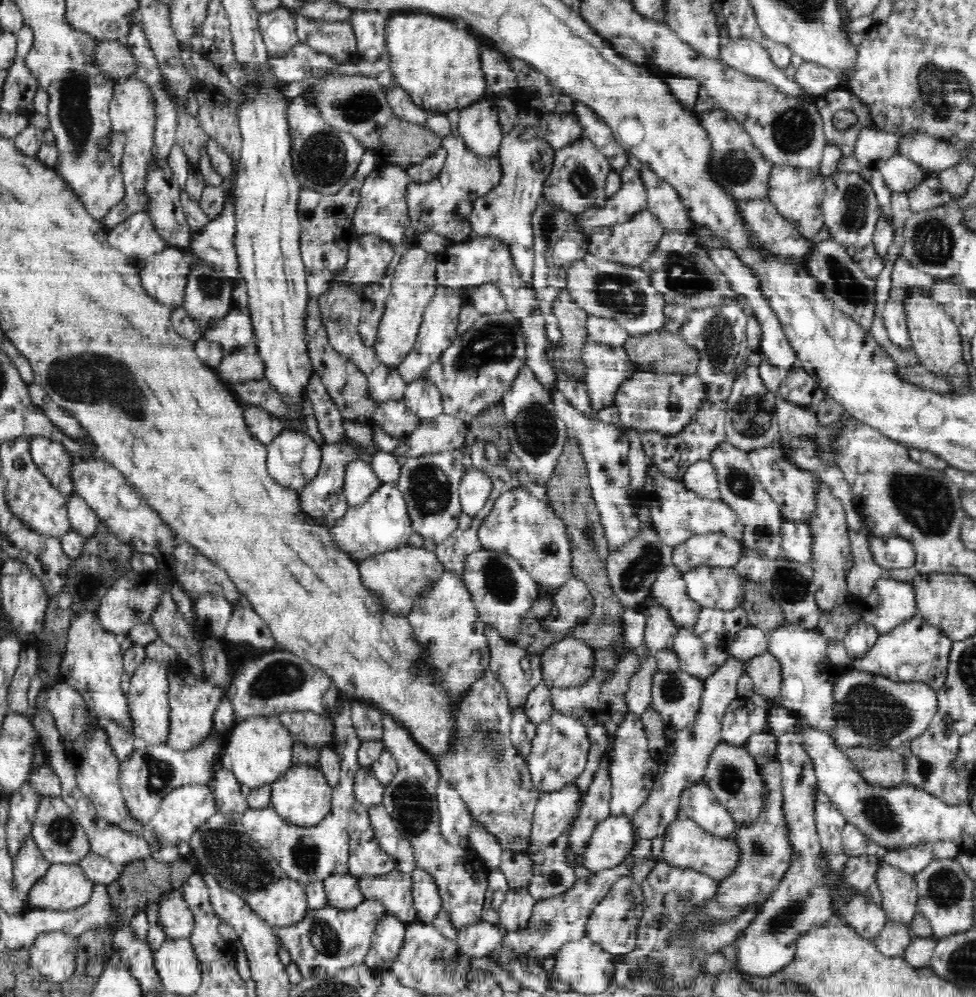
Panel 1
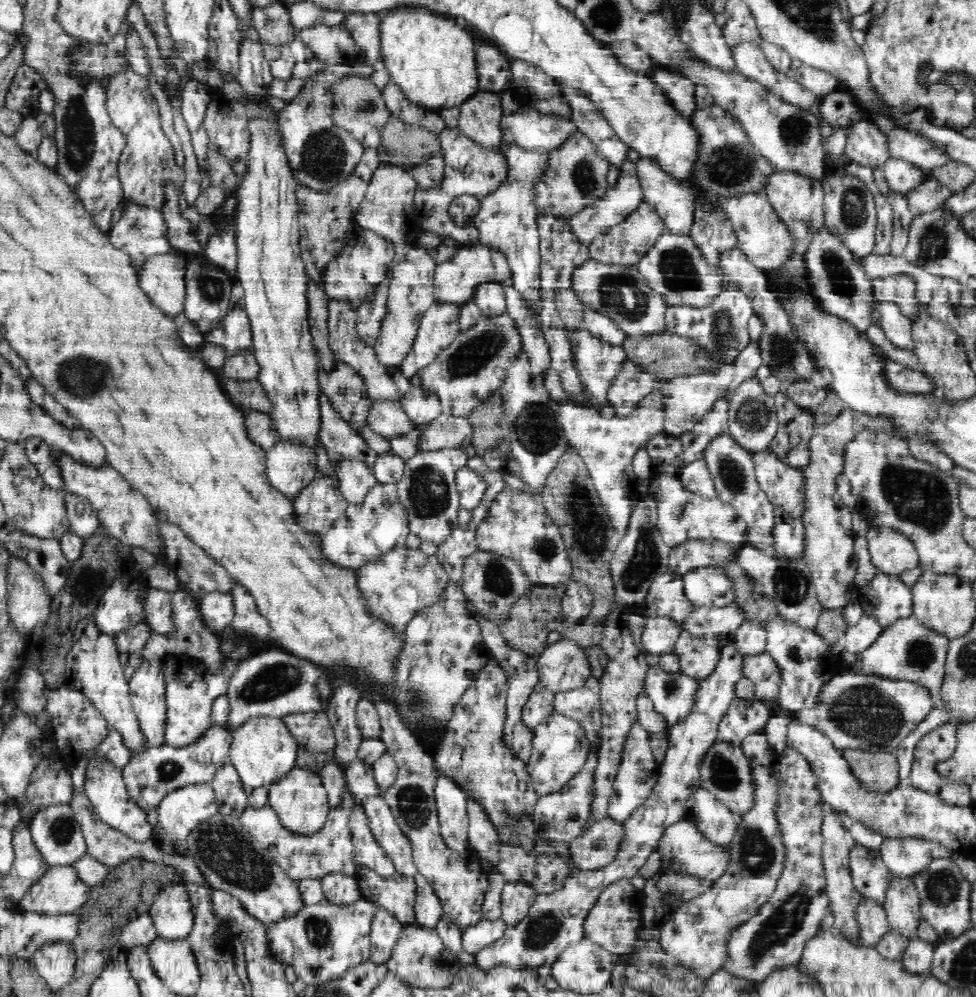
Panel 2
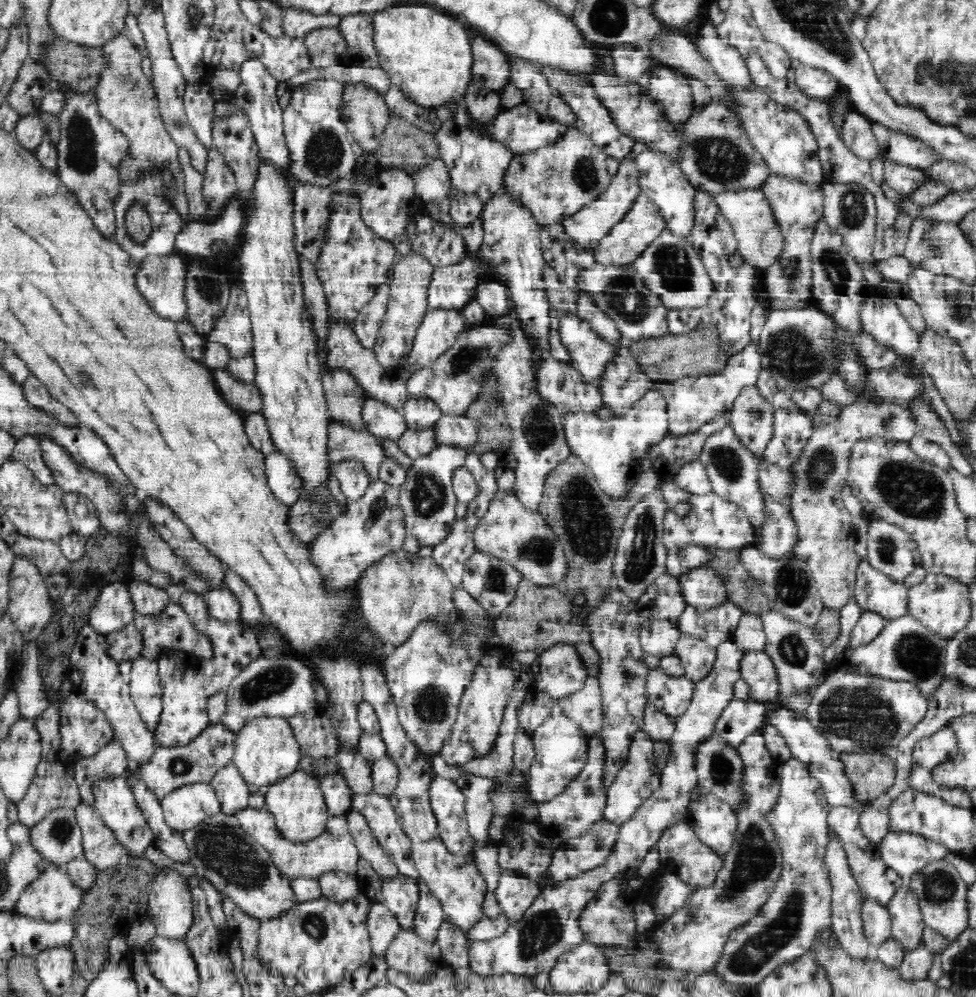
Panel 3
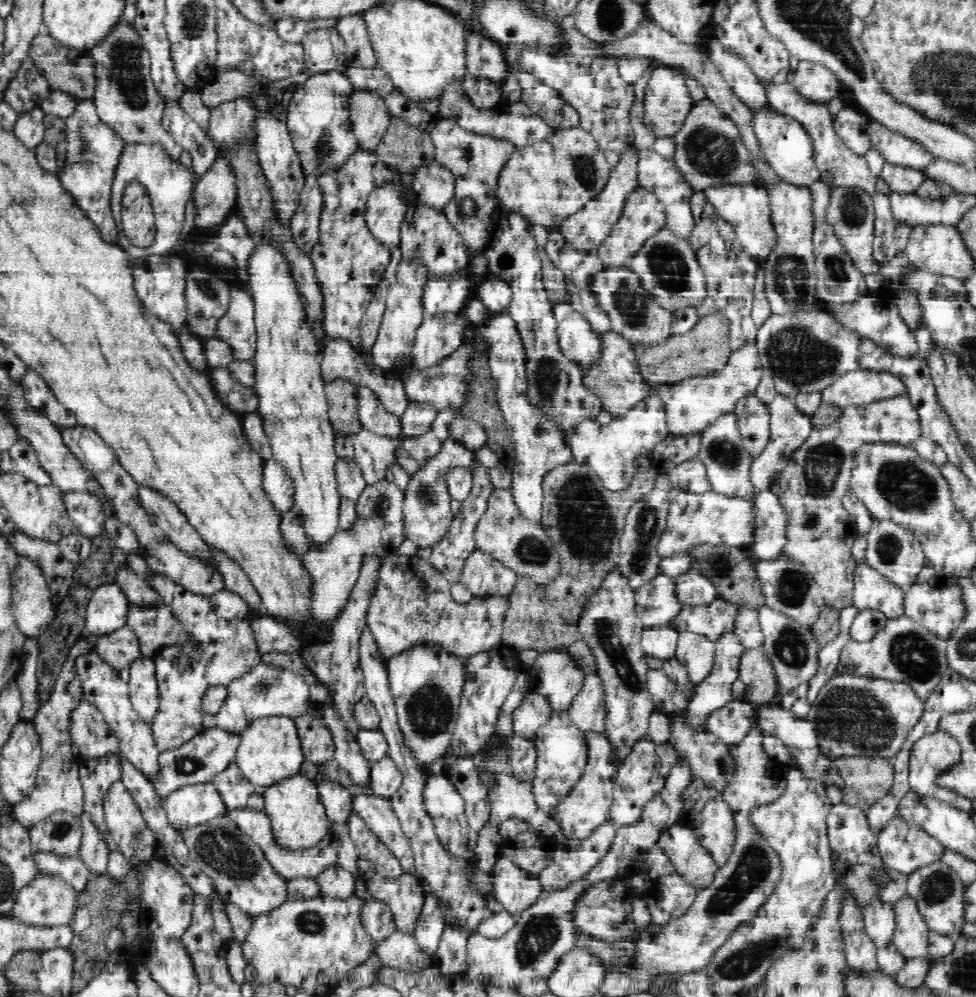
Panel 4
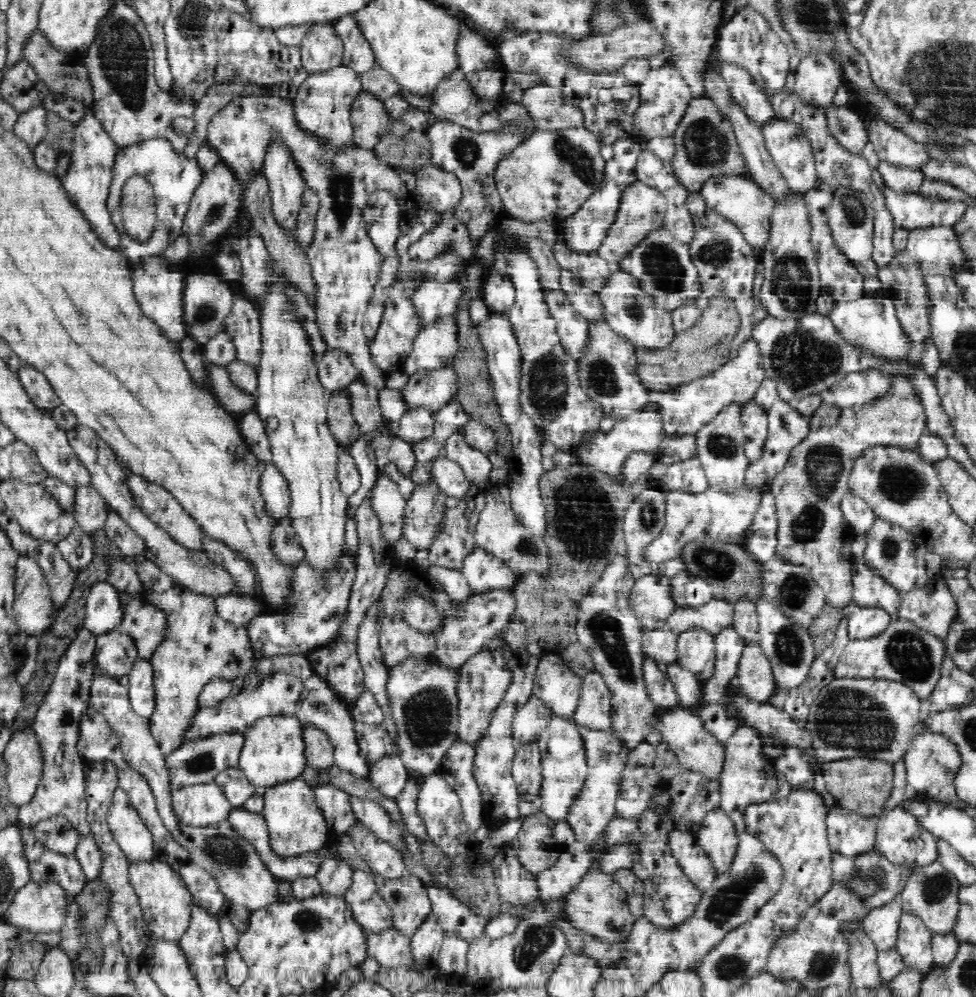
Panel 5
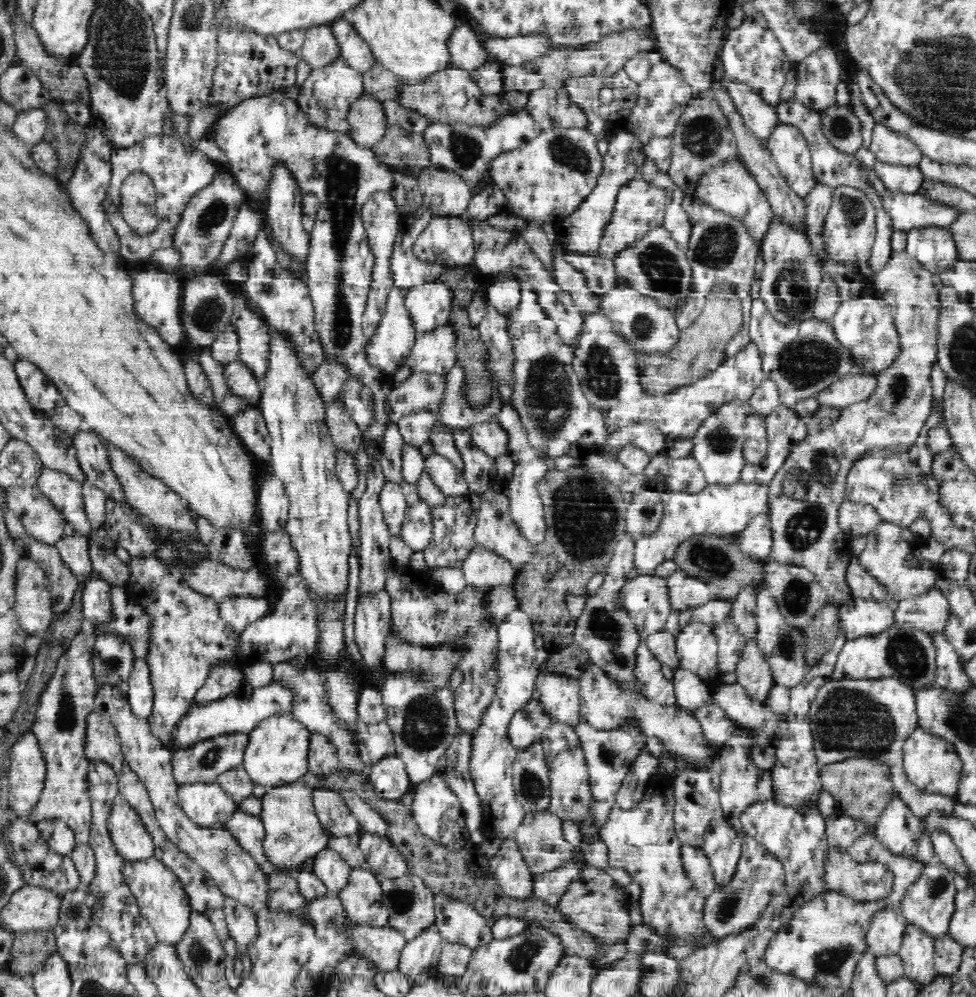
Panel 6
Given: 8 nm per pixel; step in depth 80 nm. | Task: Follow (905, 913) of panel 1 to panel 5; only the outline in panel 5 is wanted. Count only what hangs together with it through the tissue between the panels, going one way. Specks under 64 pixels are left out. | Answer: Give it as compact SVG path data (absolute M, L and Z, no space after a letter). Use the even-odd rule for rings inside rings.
M903 914L900 920L896 949L903 958L905 970L917 971L924 978L935 968L933 934L920 918Z

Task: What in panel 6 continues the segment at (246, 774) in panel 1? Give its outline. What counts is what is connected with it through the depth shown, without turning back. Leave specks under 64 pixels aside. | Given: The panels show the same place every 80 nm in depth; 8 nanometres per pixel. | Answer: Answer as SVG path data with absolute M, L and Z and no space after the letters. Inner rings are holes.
M291 712L277 714L262 720L252 732L244 752L242 767L254 784L266 788L280 787L303 781L309 773L308 752L312 733Z

